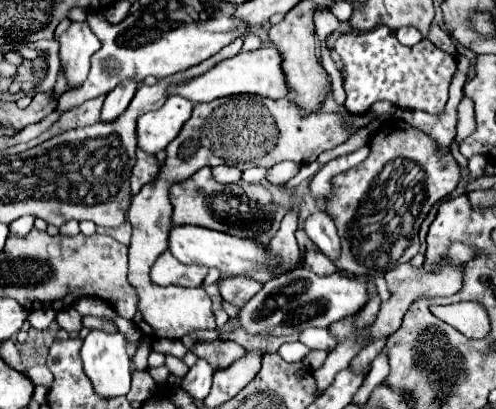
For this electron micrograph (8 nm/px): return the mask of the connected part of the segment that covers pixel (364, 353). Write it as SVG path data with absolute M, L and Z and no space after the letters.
M381 338L381 340L377 340L377 342L373 342L371 344L371 348L363 348L353 360L351 360L351 364L349 364L349 368L351 370L357 370L357 372L369 372L369 366L371 366L371 362L375 360L375 356L379 354L379 350L383 348L383 344L385 344L385 338Z

